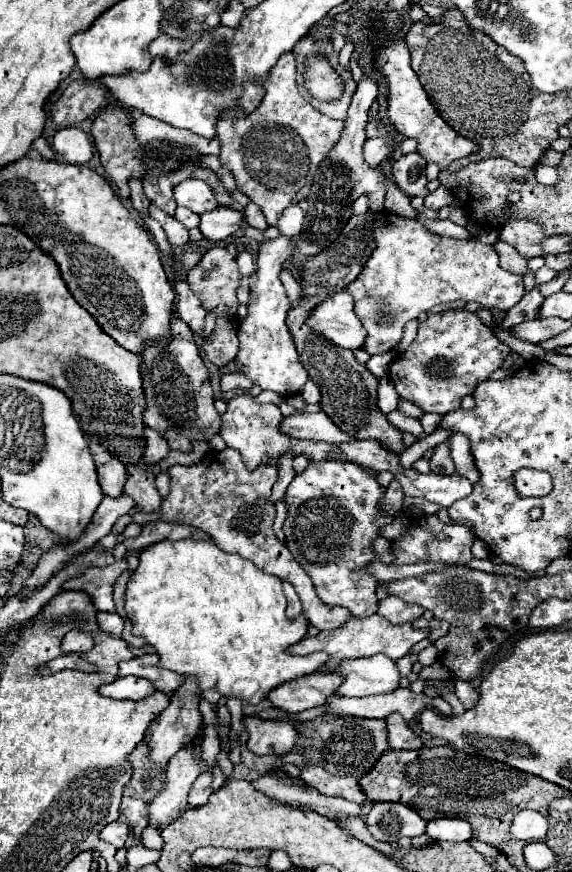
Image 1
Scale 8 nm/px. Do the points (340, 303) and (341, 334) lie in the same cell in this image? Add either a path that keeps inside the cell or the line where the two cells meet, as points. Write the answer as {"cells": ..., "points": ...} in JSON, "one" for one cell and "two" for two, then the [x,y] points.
{"cells":"one","points":[[352,331]]}

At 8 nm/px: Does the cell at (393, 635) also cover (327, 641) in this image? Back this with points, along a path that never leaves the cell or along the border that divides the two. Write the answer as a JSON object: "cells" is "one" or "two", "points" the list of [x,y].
{"cells":"one","points":[[358,637]]}

